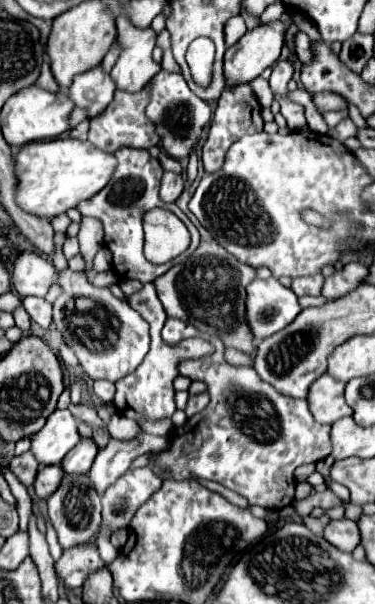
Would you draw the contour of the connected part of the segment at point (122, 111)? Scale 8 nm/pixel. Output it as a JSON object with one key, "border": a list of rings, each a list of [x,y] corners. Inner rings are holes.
{"border":[[[145,85],[139,93],[115,93],[115,99],[107,107],[107,111],[91,121],[89,129],[89,143],[95,147],[115,153],[121,147],[143,147],[149,149],[159,143],[157,131],[153,129],[153,123],[149,117],[145,117],[145,105],[149,105],[149,85]]]}

